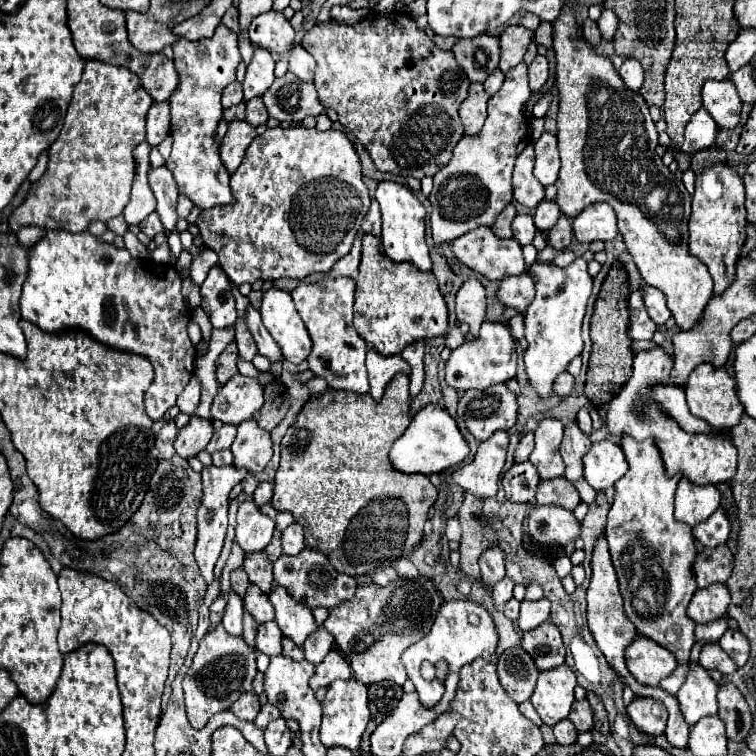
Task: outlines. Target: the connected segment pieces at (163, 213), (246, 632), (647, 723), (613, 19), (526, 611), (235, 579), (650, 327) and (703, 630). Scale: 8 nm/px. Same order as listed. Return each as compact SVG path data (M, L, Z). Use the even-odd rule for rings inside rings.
M159 167L159 169L149 169L149 185L155 193L157 199L157 207L155 211L159 213L159 219L163 223L163 227L167 231L175 231L175 223L177 223L177 185L173 181L173 175L169 173L167 167Z
M245 609L243 615L243 639L253 647L255 645L255 633L257 633L257 621L251 617L251 613Z
M633 697L633 701L627 705L627 713L631 721L649 735L663 735L665 721L667 721L667 709L661 705L661 701L653 697Z
M603 9L603 13L601 13L601 17L599 17L599 29L601 29L601 35L603 35L603 39L607 39L607 41L611 41L613 39L613 35L615 35L615 31L617 31L617 15L611 11L611 9Z
M537 599L537 601L521 601L521 615L517 619L517 625L521 631L529 631L535 629L537 625L541 625L545 621L545 617L549 617L549 599Z
M237 567L237 569L231 573L231 589L237 591L237 595L243 599L247 585L249 585L249 579L247 579L245 569L243 569L243 567Z
M639 289L629 295L627 307L629 307L629 337L633 337L633 339L651 339L657 325L647 315Z
M725 614L722 618L707 623L697 624L695 628L695 640L696 642L702 642L703 644L716 643L728 629L727 621L729 616Z

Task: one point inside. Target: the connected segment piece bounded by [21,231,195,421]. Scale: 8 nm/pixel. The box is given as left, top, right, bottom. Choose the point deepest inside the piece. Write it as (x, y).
(78, 282)

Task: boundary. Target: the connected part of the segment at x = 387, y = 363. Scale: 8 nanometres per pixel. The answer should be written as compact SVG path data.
M367 351L367 371L369 371L369 383L371 391L369 395L379 401L383 397L383 391L391 377L395 373L409 373L409 363L401 355L381 355L377 351Z

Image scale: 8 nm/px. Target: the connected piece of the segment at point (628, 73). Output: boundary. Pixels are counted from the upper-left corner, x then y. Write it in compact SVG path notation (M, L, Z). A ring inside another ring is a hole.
M631 57L625 59L623 65L619 67L619 75L631 91L639 91L641 83L643 83L643 69L637 59L631 59Z

